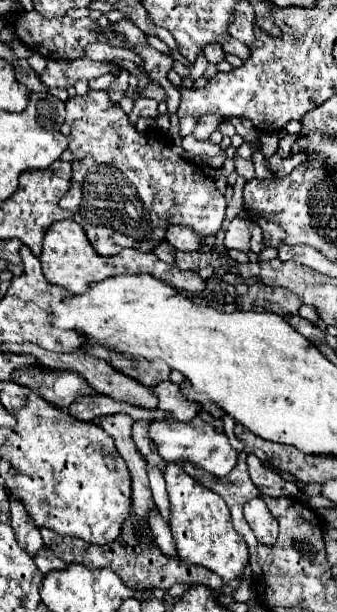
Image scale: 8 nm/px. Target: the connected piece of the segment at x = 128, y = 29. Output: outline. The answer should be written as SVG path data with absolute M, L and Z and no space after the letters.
M131 21L111 23L111 29L115 29L117 33L121 33L129 45L147 45L145 33L135 23L131 23Z

